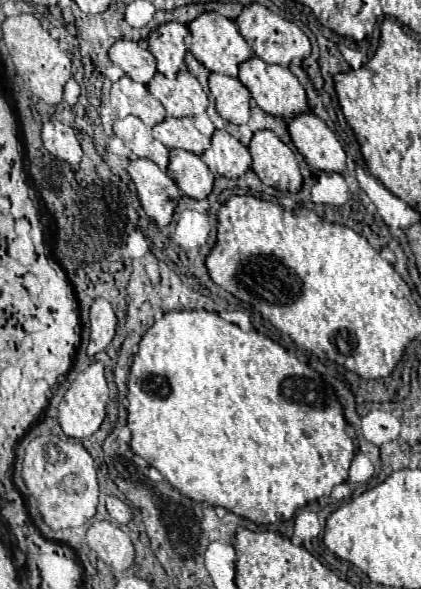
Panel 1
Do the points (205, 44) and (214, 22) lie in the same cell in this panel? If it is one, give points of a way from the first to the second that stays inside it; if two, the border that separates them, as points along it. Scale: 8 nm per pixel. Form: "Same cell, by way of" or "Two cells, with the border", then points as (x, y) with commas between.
Same cell, by way of (206, 45)

